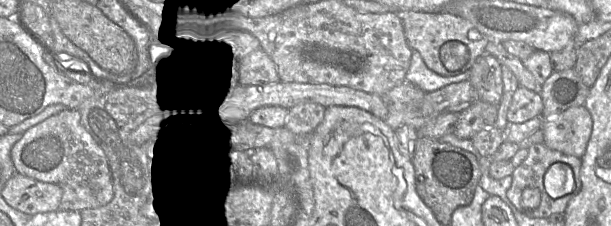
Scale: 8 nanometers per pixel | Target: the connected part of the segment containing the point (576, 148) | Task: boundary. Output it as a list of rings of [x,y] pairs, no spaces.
[[[585,105],[575,106],[545,119],[542,130],[548,148],[581,158],[592,134],[593,120]]]

